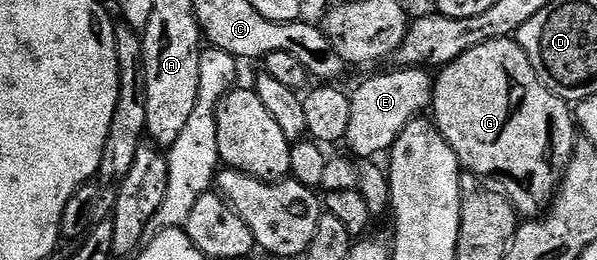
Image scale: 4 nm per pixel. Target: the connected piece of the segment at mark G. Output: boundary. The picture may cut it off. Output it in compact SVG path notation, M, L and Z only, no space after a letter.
M515 38L486 41L486 45L474 45L474 49L466 49L466 53L462 53L460 57L447 63L445 67L439 68L435 72L432 84L430 119L442 133L442 137L450 145L450 149L454 149L461 168L481 180L495 181L499 184L503 195L512 202L513 209L520 217L539 217L548 210L556 189L560 185L560 177L568 168L568 162L572 156L572 151L576 148L578 138L578 124L574 118L573 108L565 100L559 99L553 91L544 88L542 81L534 73L534 65L530 65L530 57L526 57L526 53L520 48L520 44Z

